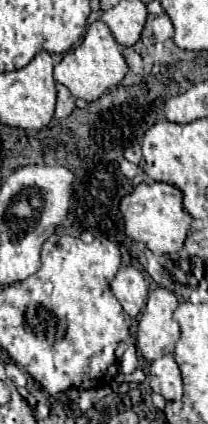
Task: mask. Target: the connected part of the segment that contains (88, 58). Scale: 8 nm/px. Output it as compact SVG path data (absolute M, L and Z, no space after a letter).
M96 20L88 28L82 44L72 48L68 54L64 54L64 58L54 66L54 80L58 84L64 84L74 98L84 98L92 102L112 86L118 86L126 76L126 72L128 72L128 64L120 54L110 28L102 20Z

